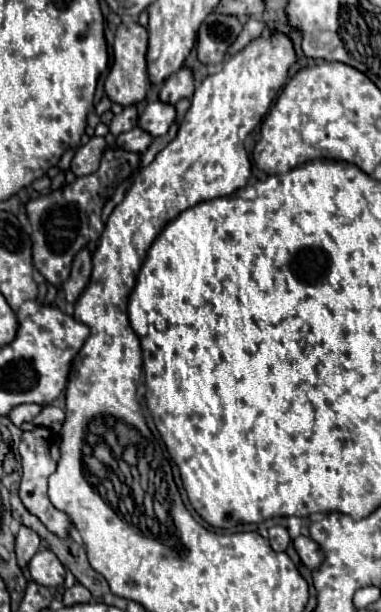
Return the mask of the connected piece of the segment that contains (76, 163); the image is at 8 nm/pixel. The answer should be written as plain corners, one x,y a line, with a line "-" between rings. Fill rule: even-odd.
94,136
90,138
84,146
78,148
78,152
74,154
72,158
72,172
76,176
86,176
86,174
92,174
94,170
98,170
98,164
100,164
100,158
102,158
102,152
106,148
106,142
104,138
100,136

